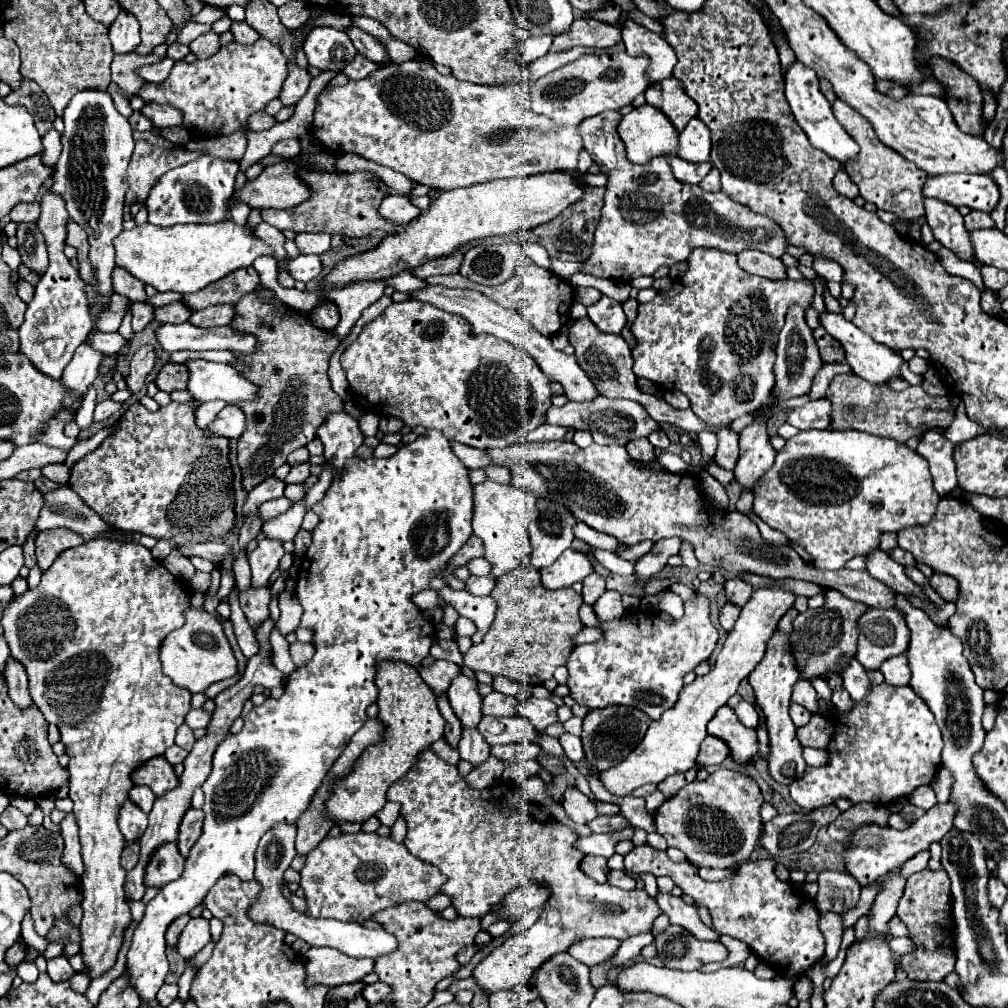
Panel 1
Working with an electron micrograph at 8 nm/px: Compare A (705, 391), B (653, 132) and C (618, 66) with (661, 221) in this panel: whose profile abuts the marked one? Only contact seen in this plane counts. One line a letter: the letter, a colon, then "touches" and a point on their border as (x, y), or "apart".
A: touches (711, 248)
B: touches (625, 148)
C: touches (597, 114)

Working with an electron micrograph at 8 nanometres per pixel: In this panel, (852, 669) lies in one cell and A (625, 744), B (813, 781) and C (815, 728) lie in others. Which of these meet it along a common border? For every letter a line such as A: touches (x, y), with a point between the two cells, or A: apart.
A: apart
B: touches (864, 695)
C: apart

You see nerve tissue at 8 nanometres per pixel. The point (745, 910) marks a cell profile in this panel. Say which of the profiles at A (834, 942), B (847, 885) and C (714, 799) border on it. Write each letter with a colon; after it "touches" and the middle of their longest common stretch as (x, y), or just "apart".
A: touches (821, 933)
B: touches (815, 905)
C: touches (691, 862)

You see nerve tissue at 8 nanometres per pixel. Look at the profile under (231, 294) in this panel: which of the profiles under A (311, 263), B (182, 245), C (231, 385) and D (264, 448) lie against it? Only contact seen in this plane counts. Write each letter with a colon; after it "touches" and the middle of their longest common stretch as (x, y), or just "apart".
A: apart
B: touches (217, 280)
C: apart
D: touches (244, 295)

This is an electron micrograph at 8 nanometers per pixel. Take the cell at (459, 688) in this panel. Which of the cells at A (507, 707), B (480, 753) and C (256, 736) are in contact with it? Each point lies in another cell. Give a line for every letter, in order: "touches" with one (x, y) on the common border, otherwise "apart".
A: touches (480, 707)
B: touches (469, 728)
C: touches (451, 682)

